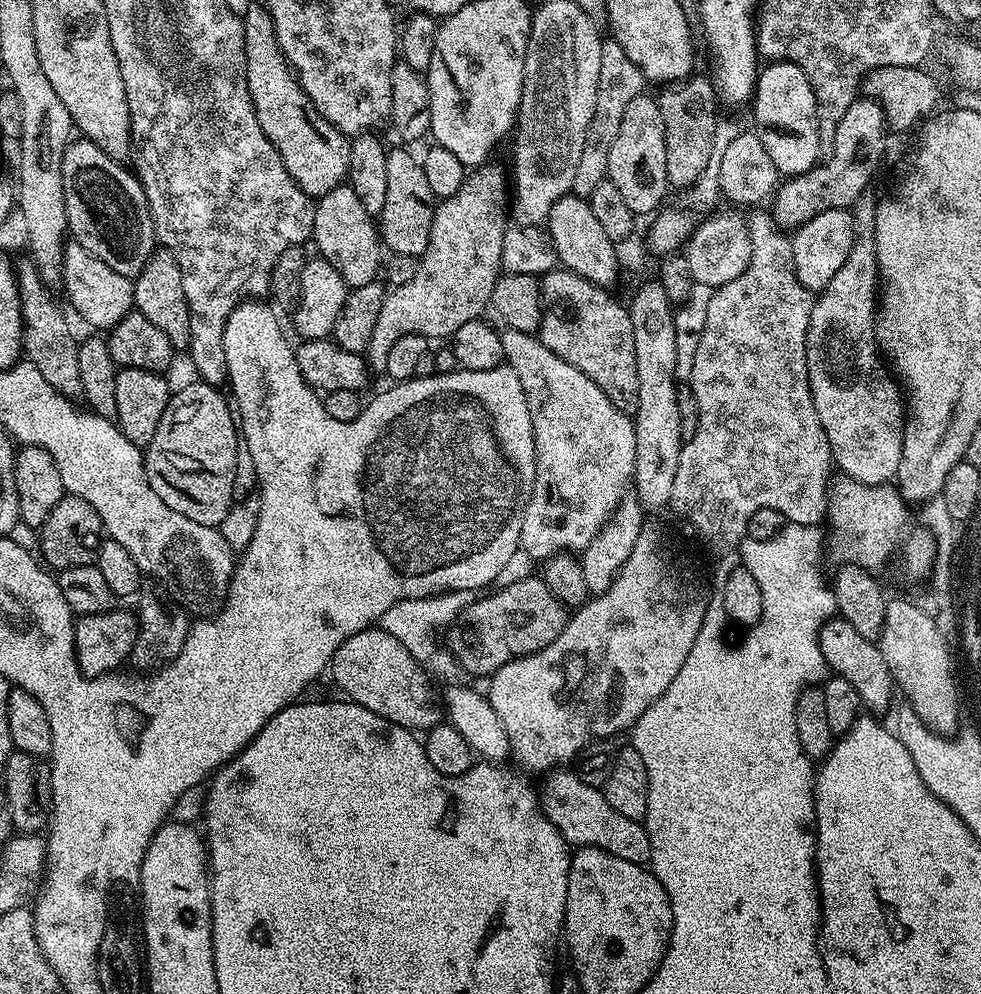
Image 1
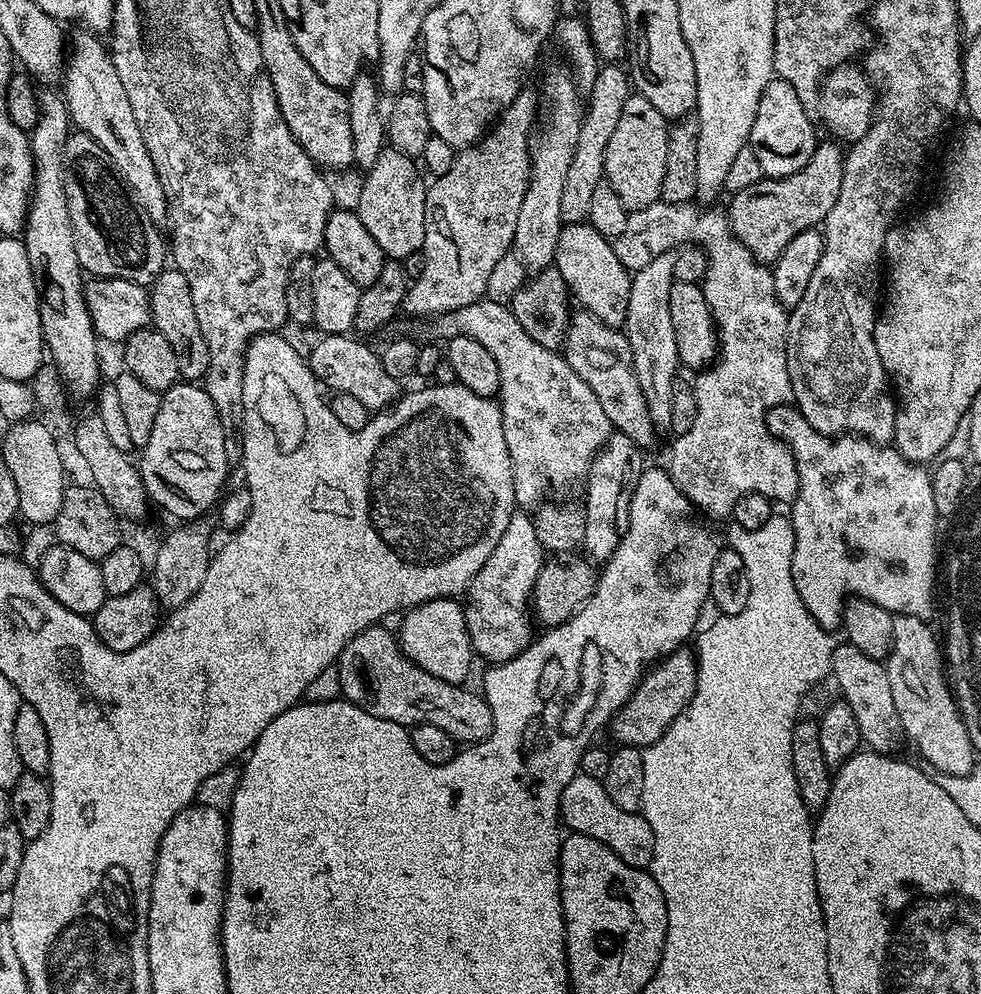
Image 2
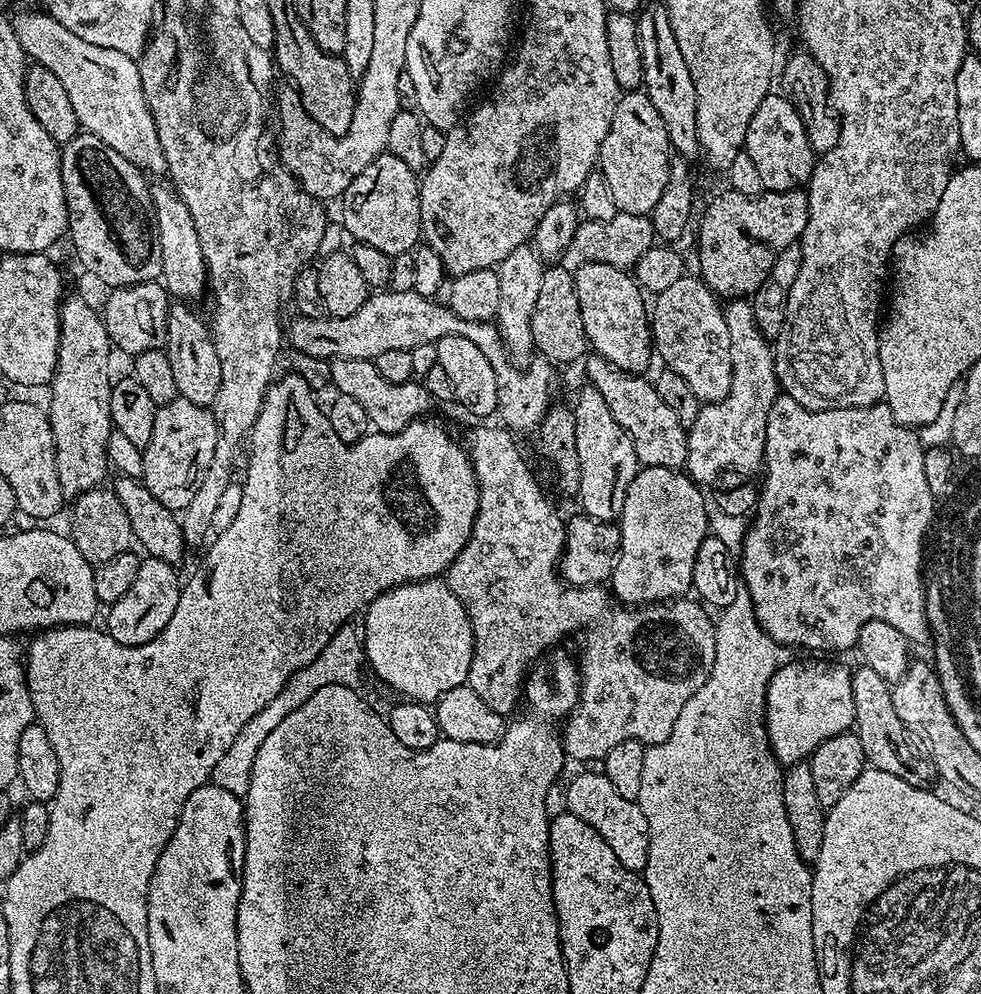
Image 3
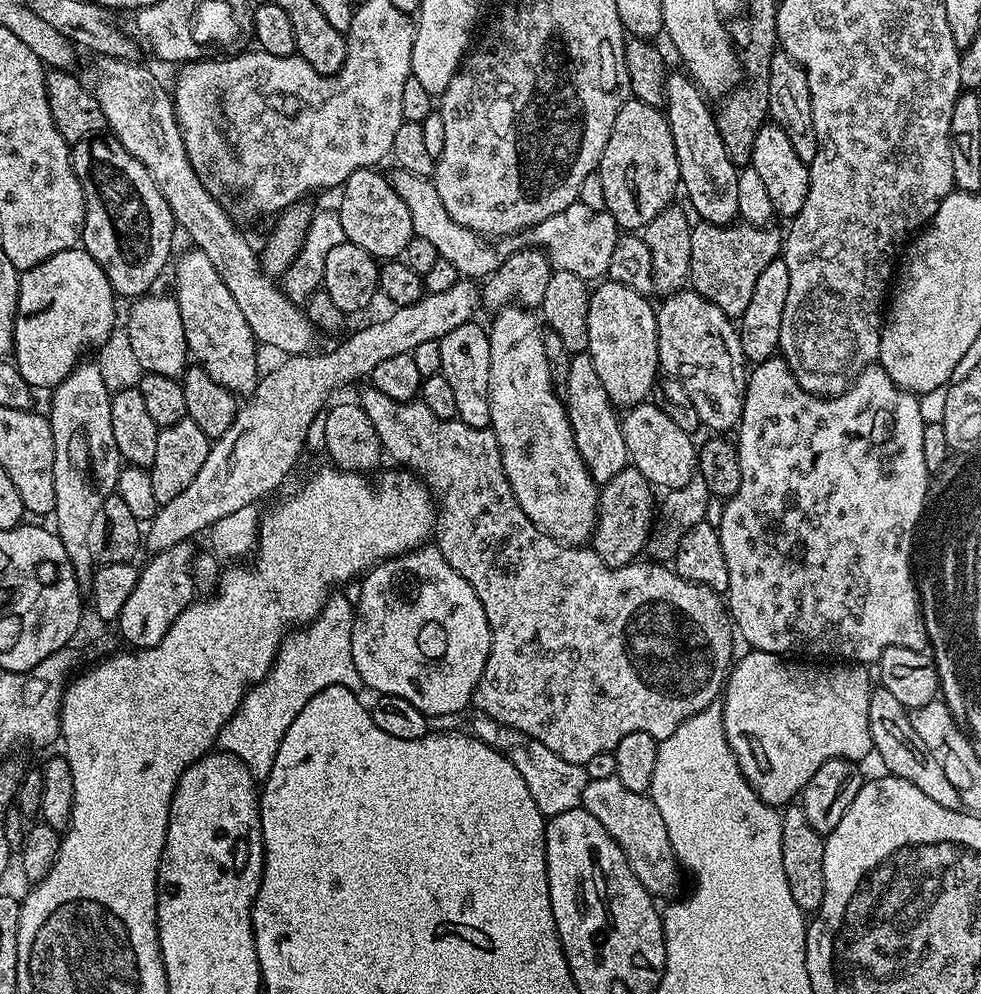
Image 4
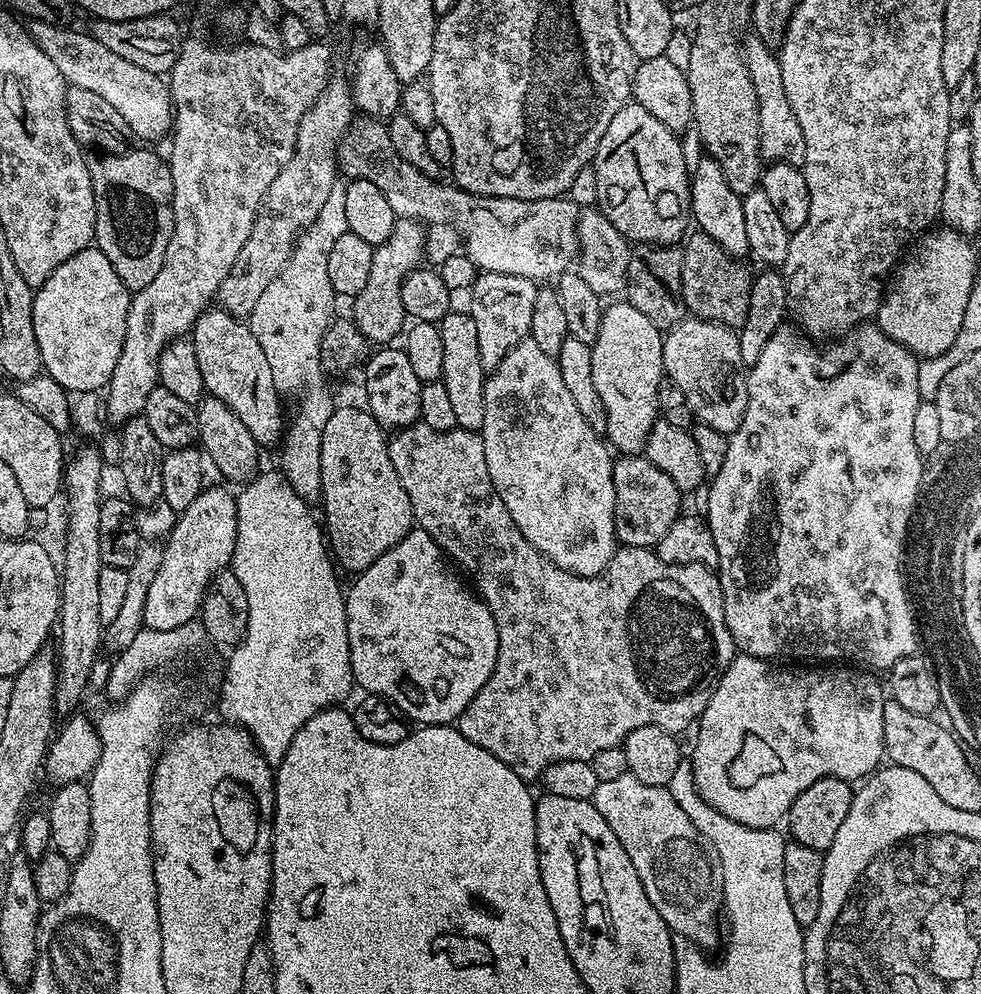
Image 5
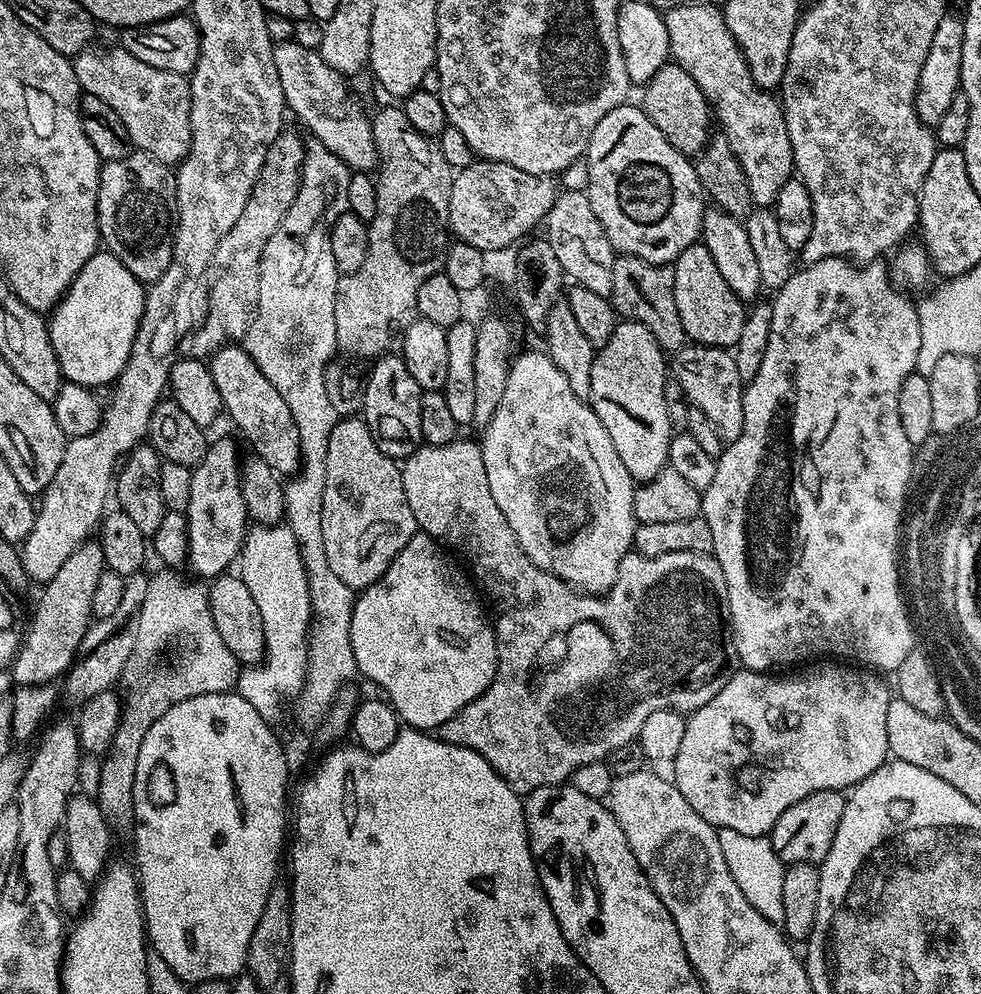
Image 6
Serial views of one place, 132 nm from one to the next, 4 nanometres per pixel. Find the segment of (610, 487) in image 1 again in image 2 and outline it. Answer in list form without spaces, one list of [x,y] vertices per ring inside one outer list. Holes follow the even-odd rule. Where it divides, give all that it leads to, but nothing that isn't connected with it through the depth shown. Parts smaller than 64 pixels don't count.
[[[487,298],[462,306],[462,310],[442,314],[435,324],[441,341],[459,336],[474,338],[474,342],[481,344],[494,357],[494,362],[498,362],[498,403],[514,470],[517,505],[524,510],[535,509],[551,488],[564,492],[579,480],[581,483],[592,468],[592,459],[612,437],[614,429],[594,390],[570,370],[563,355],[546,346],[538,346],[538,342],[522,330],[508,304]]]

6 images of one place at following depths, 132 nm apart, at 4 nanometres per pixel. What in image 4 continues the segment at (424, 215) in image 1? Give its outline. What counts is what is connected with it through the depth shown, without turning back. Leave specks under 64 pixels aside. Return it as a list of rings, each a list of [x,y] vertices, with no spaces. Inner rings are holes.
[[[359,168],[354,170],[354,174],[350,174],[340,194],[338,211],[345,241],[354,246],[362,246],[362,250],[381,261],[403,257],[414,233],[410,210],[406,202],[398,198],[391,179],[387,175],[383,176],[376,168]]]

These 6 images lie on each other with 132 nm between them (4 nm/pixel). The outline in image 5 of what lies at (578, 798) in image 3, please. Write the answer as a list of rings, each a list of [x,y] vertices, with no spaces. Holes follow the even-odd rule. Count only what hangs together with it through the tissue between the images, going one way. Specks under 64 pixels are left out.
[[[630,774],[622,778],[614,778],[611,782],[602,782],[594,790],[592,804],[606,818],[606,826],[614,830],[614,838],[622,842],[622,850],[630,854],[630,862],[634,870],[638,870],[638,878],[646,890],[646,898],[662,914],[662,918],[677,937],[690,940],[694,944],[707,946],[716,940],[716,919],[719,921],[724,906],[724,879],[722,878],[722,862],[718,850],[704,837],[686,818],[686,812],[669,794],[667,787],[646,786],[646,782],[638,782]]]

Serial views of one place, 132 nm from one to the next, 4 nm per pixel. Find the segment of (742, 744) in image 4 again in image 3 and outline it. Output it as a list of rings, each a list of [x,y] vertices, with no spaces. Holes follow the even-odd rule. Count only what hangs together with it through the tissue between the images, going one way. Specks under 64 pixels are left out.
[[[812,658],[809,664],[789,662],[770,678],[764,699],[764,718],[768,725],[768,742],[781,765],[791,766],[807,761],[817,746],[826,742],[826,738],[834,738],[855,725],[852,672],[840,664],[831,664],[828,660],[831,659]]]

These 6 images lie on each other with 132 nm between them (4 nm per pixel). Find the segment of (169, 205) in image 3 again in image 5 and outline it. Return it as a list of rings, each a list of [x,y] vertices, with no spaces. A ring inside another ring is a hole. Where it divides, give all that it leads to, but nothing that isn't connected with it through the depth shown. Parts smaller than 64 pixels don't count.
[[[219,306],[209,307],[199,316],[195,324],[192,325],[190,339],[194,346],[194,354],[198,354],[198,366],[202,369],[202,382],[207,395],[218,398],[238,414],[246,430],[254,437],[257,446],[264,444],[281,443],[286,432],[286,414],[280,410],[280,400],[282,394],[274,386],[274,373],[270,370],[270,362],[266,362],[266,353],[263,352],[258,338],[254,338],[251,328],[243,319],[230,315]]]

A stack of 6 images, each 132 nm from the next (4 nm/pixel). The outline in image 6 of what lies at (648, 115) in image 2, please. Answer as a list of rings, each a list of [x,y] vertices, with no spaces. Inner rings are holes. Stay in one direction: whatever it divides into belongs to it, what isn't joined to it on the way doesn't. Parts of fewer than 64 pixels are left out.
[[[625,102],[610,110],[610,114],[594,126],[586,157],[589,162],[588,201],[594,210],[594,218],[598,218],[598,222],[602,222],[602,230],[606,230],[613,252],[642,258],[651,264],[671,265],[686,246],[701,239],[706,197],[695,163],[666,142],[662,130],[650,122],[643,107],[636,105],[635,108],[632,102]]]

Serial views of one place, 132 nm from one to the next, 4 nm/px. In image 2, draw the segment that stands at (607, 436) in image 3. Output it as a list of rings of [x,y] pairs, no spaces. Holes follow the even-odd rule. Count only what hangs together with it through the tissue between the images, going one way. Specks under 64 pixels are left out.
[[[613,431],[600,453],[592,459],[592,468],[586,477],[588,493],[582,497],[586,514],[586,534],[582,548],[593,561],[609,560],[614,550],[618,550],[618,542],[622,542],[626,534],[626,526],[630,522],[630,498],[646,467],[644,456],[642,449],[633,440],[626,438],[626,434]]]

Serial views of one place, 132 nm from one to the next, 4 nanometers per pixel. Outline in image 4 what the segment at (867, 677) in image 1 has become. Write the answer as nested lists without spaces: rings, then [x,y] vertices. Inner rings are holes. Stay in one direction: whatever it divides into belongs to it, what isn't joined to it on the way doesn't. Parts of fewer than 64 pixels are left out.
[[[879,686],[873,687],[870,698],[870,738],[875,755],[880,755],[880,760],[884,763],[885,773],[918,786],[918,790],[922,790],[926,798],[938,802],[938,806],[946,806],[946,810],[955,812],[961,811],[958,790],[954,790],[954,785],[950,778],[946,778],[946,770],[942,770],[940,761],[934,754],[930,754],[930,750],[926,750],[926,742],[922,742],[914,726],[910,726],[910,718],[902,702],[898,702],[898,698],[890,694],[890,690]]]

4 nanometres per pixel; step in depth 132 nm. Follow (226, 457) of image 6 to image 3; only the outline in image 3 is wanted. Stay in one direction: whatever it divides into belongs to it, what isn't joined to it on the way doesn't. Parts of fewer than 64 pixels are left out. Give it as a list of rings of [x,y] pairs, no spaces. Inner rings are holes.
[[[158,556],[141,559],[138,566],[138,578],[134,578],[130,590],[126,590],[126,594],[122,594],[122,598],[118,598],[118,602],[114,602],[107,609],[106,630],[109,634],[126,646],[145,644],[158,634],[162,634],[170,618],[174,618],[174,610],[178,610],[182,580],[176,577],[176,572],[177,569],[173,565],[167,564]]]

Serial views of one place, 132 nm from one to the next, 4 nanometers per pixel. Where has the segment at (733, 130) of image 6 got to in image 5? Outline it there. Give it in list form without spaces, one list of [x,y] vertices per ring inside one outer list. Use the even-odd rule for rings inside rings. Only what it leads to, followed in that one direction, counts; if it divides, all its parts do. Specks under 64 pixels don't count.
[[[755,34],[743,37],[742,51],[746,70],[750,70],[750,82],[754,82],[754,94],[758,94],[758,134],[761,157],[768,162],[803,165],[806,158],[806,142],[802,138],[802,126],[798,126],[798,118],[794,118],[794,109],[790,107],[786,90],[782,86],[779,55]]]

